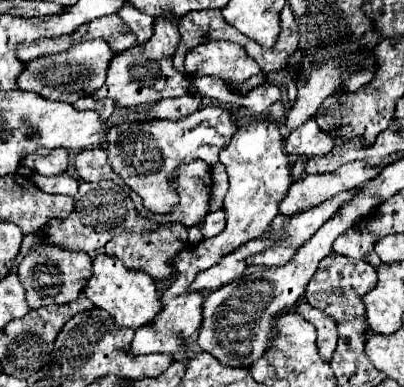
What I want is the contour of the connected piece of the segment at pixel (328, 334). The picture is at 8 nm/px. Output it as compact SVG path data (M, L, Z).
M299 303L295 307L295 311L307 319L309 323L315 325L317 329L317 349L323 361L331 361L331 355L337 347L337 325L335 321L331 321L325 313L321 313L319 309L313 309L309 303Z

